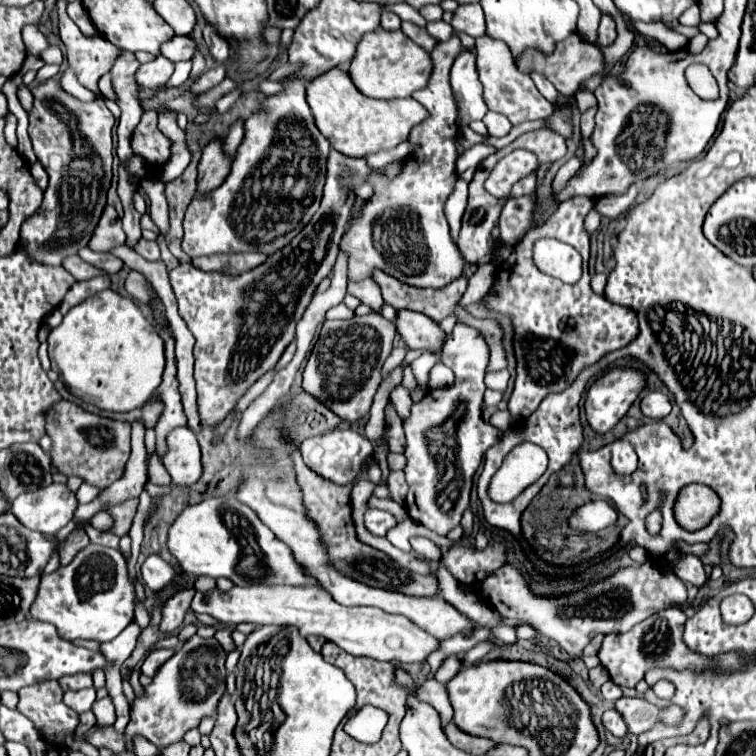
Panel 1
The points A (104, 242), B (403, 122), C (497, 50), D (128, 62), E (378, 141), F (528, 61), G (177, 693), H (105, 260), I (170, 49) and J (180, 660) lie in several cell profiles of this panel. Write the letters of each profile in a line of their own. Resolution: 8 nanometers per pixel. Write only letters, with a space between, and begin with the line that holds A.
A
B E
C
D
F
G J
H
I

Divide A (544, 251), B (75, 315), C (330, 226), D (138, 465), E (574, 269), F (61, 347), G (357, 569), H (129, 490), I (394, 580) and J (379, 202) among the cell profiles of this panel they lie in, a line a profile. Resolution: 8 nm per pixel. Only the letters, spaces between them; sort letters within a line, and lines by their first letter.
A E
B F
C
D H
G I
J

